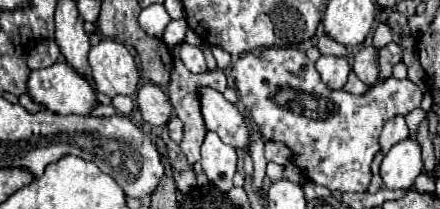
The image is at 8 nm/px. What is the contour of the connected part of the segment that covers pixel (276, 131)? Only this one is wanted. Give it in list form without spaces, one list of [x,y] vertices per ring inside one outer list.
[[[268,47],[244,53],[234,65],[232,75],[236,81],[236,89],[240,95],[240,101],[248,109],[254,125],[260,129],[262,137],[266,141],[284,141],[294,155],[296,167],[304,173],[306,179],[312,183],[324,185],[332,191],[368,191],[370,179],[372,179],[372,159],[376,155],[378,137],[382,131],[382,125],[396,117],[396,115],[408,115],[412,109],[420,107],[422,103],[422,91],[420,87],[406,79],[388,77],[384,81],[378,81],[374,87],[368,89],[366,95],[352,95],[346,91],[334,91],[326,87],[314,67],[314,63],[306,57],[304,51],[288,47]]]

